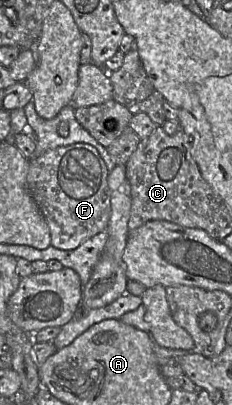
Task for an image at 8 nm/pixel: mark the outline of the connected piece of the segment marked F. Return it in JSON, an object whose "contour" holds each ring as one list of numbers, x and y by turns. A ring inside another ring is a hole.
{"contour":[[86,143,49,149,40,157,29,160,28,189,49,225,52,246,62,250,74,250,85,240,107,229,111,214,108,175,109,170,97,149]]}

